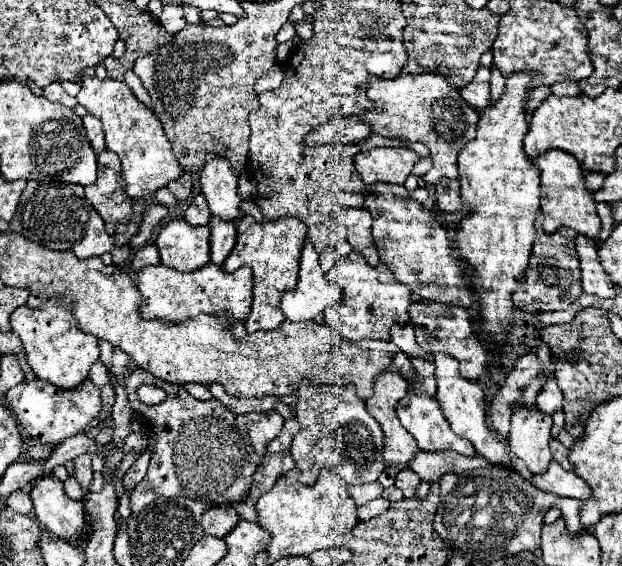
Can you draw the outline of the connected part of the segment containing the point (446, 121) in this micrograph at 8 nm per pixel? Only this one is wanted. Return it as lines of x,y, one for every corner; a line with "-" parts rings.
399,75
395,79
373,79
369,83
367,95
375,103
375,109
365,111
365,113
360,113
357,116
361,117
361,121
365,121
373,127
373,133
379,133
383,137
395,137
401,141
419,141
419,143
429,147
431,159
433,159
433,169
423,175
423,181
427,185
435,185
443,177
457,179
457,155
465,147
465,143
469,143
475,137
475,125
481,117
481,113
477,109
471,109
459,97
457,87
449,85
449,81
441,75
417,75
417,77

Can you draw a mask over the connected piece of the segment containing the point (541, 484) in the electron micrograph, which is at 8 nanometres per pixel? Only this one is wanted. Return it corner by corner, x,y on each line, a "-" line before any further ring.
551,461
549,469
541,475
533,475
533,485
541,491
559,495
559,497
571,497
571,499
587,499
591,497
589,485
577,477
573,471
561,469
555,461

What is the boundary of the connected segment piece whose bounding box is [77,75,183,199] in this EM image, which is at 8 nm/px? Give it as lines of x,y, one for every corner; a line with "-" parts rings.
83,75
77,101
79,105
85,105
85,109
103,123
107,149
117,153
121,159
125,193
131,199
147,197
157,189
165,187
169,181
175,181
183,173
181,165
173,155
169,139
163,133
159,119
141,101
137,101
133,91
123,81
99,81
97,77

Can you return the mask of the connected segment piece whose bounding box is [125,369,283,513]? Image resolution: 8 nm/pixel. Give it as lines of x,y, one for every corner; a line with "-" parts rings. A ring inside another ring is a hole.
143,369
133,371
125,379
131,409
147,419
149,447
153,449
149,475
131,493
131,511
141,513
157,497
189,497
225,505
245,499
253,473
265,455
271,439
281,433
283,417
275,411
265,413
229,413
217,399
199,401
181,385
165,383
-
141,385
157,385
167,393
167,399
157,405
145,405
137,397

